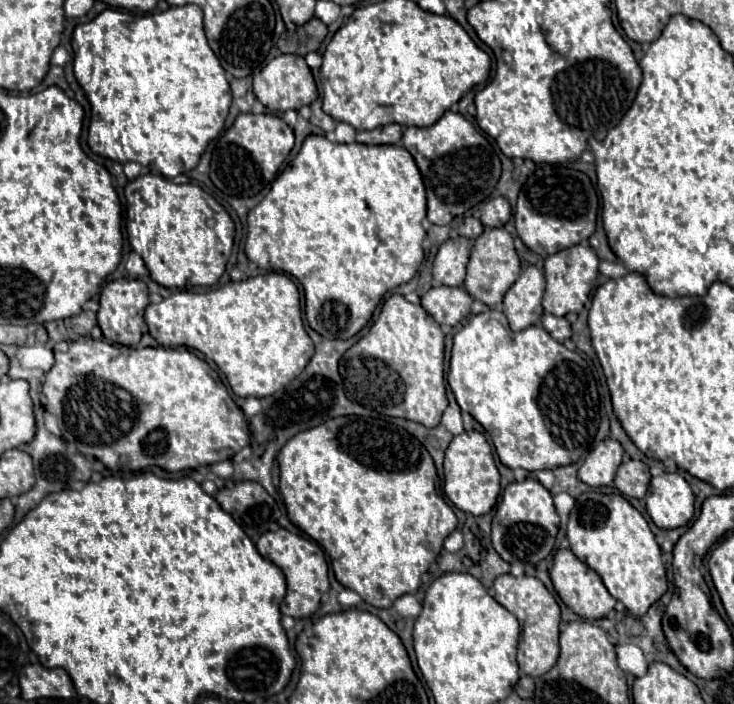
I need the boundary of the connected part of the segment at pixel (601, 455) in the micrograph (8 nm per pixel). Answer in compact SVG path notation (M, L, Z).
M608 437L604 441L600 441L588 453L586 461L578 469L578 479L584 481L586 485L592 485L592 487L600 487L600 485L612 483L614 473L616 473L618 465L622 463L622 457L624 457L622 445Z

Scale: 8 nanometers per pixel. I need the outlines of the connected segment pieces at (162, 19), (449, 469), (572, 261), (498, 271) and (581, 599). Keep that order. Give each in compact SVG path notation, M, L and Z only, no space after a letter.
M198 5L170 7L152 15L104 9L94 21L74 29L72 54L74 75L92 105L88 147L100 157L118 163L134 161L152 173L172 179L192 171L206 145L224 129L232 93L226 73L206 41L202 9Z
M460 433L450 441L444 455L444 493L460 511L472 515L484 515L496 505L500 493L500 473L482 433Z
M574 245L562 249L544 261L544 277L546 277L546 291L542 307L546 313L556 317L564 317L566 313L580 313L590 299L592 283L598 275L598 257L590 245Z
M484 229L484 233L476 239L468 269L466 269L466 279L464 279L464 289L478 301L482 301L488 307L498 307L502 303L502 297L506 295L506 289L518 279L520 273L520 259L514 249L512 235L506 229Z
M570 549L556 551L554 563L552 563L552 569L550 569L550 579L554 583L556 593L566 603L566 607L570 607L582 619L600 619L608 611L612 611L614 605L616 605L616 599L606 591L598 573L592 571L586 563L582 563Z

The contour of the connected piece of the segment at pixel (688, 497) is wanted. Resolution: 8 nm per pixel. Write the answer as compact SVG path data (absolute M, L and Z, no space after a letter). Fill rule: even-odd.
M678 473L652 477L646 493L646 511L660 529L682 527L694 515L694 493Z

